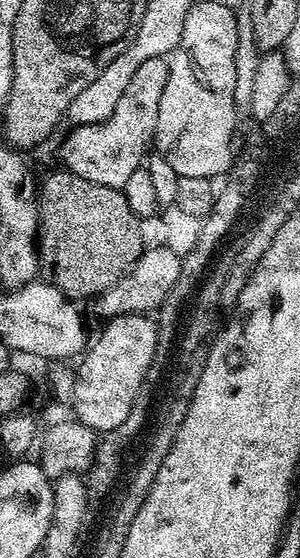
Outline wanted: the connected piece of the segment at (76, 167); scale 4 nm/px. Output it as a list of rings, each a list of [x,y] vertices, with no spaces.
[[[163,56],[146,59],[127,84],[112,117],[92,125],[78,125],[71,130],[73,133],[60,149],[64,156],[63,168],[74,175],[82,175],[82,179],[90,179],[90,183],[123,189],[126,179],[141,169],[153,144],[158,127],[158,103],[162,103],[167,78],[168,61]]]

